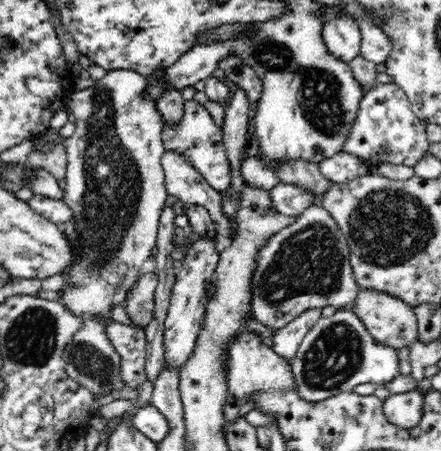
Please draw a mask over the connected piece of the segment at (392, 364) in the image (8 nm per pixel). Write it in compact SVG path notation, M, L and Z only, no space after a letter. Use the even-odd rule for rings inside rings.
M348 308L339 309L329 317L321 317L305 334L297 352L292 357L295 389L303 401L321 402L326 398L352 391L358 384L383 384L395 380L402 373L398 350L375 341L361 319Z

